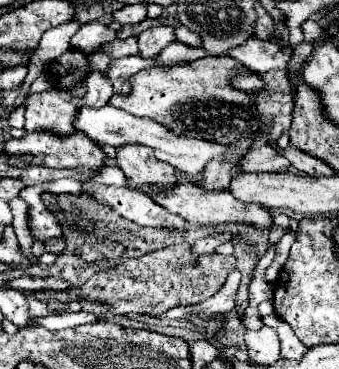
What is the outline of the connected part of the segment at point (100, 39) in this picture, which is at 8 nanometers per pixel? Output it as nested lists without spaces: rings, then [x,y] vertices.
[[[87,22],[79,28],[79,32],[71,38],[71,46],[83,50],[85,54],[89,52],[95,52],[101,44],[109,42],[109,40],[115,40],[117,38],[117,32],[101,22]]]

